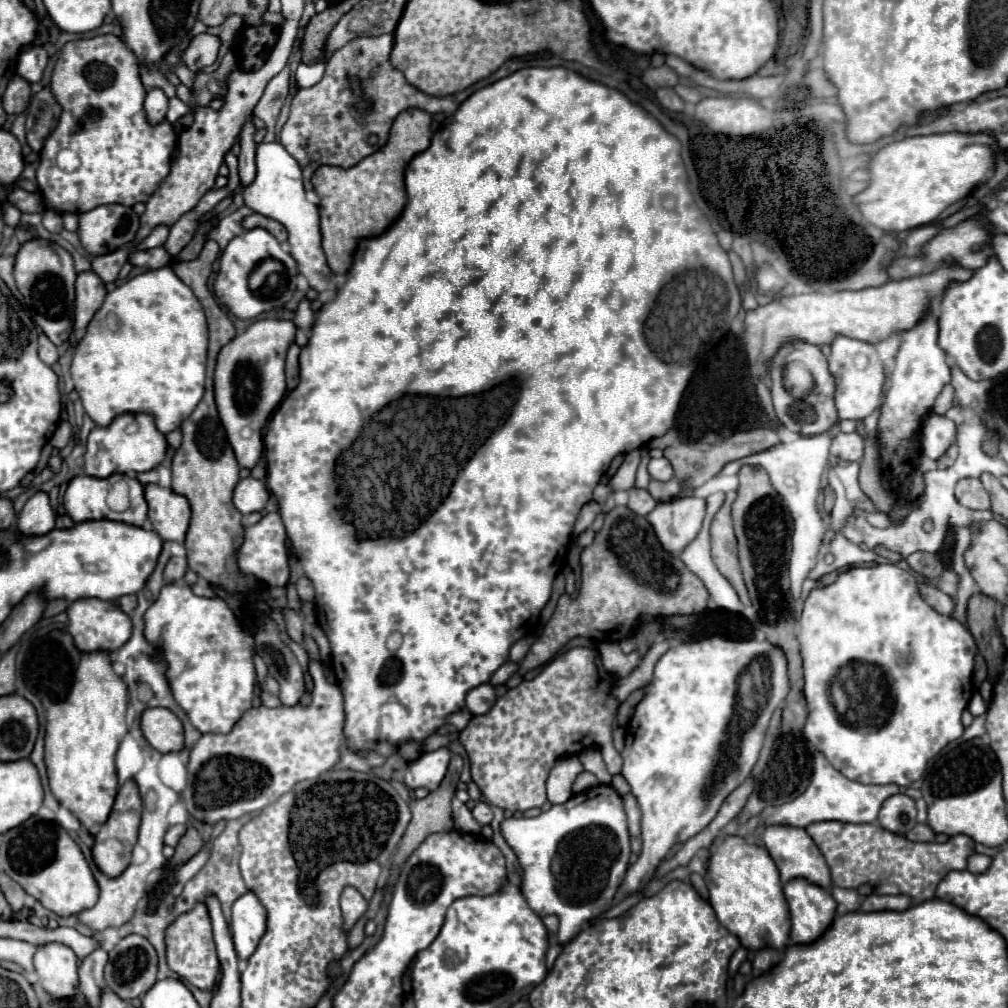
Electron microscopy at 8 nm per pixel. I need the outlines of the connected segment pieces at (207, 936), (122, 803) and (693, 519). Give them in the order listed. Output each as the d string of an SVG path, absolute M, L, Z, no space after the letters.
M196 904L190 912L180 914L176 922L166 930L166 954L168 954L168 966L184 980L198 986L200 990L214 988L220 964L212 940L212 924L208 916L208 908L204 904Z
M126 780L126 784L122 784L118 790L118 796L116 796L116 802L112 806L108 820L102 824L100 832L96 834L96 844L92 848L94 860L106 876L118 876L128 868L130 854L132 854L132 848L136 844L136 838L138 838L140 814L142 814L142 802L140 802L138 786L134 780Z
M674 498L660 502L646 520L652 524L660 546L678 556L700 532L706 502L702 498Z

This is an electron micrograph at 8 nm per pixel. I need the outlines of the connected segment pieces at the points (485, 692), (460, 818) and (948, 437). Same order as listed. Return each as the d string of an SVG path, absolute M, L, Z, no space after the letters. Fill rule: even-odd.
M480 684L478 688L472 688L466 696L466 708L472 714L486 714L496 702L496 690L492 684Z
M462 806L460 810L458 810L458 814L454 816L454 828L456 830L460 830L460 832L468 832L468 834L480 834L480 824L474 820L474 816L472 816L472 812L466 808L466 806Z
M930 414L922 430L922 452L930 460L938 460L952 444L956 444L956 424L940 414Z

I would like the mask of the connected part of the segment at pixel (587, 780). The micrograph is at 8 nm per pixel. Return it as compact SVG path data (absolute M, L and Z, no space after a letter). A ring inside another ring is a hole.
M582 772L582 774L576 778L572 792L578 794L578 792L584 792L586 788L594 788L596 784L598 784L598 778L596 778L594 774L590 774L590 772Z

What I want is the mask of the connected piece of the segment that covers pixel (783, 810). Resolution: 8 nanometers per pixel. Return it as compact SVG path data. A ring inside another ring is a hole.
M816 754L812 782L806 788L806 792L800 794L798 798L794 798L792 802L778 806L770 816L766 816L764 826L780 824L780 826L806 828L808 824L822 822L822 820L838 820L838 822L854 822L854 824L874 822L878 816L878 808L882 808L882 802L888 796L898 794L898 792L900 792L900 786L896 786L896 784L878 786L878 784L860 784L854 780L848 780L826 760L824 754Z

